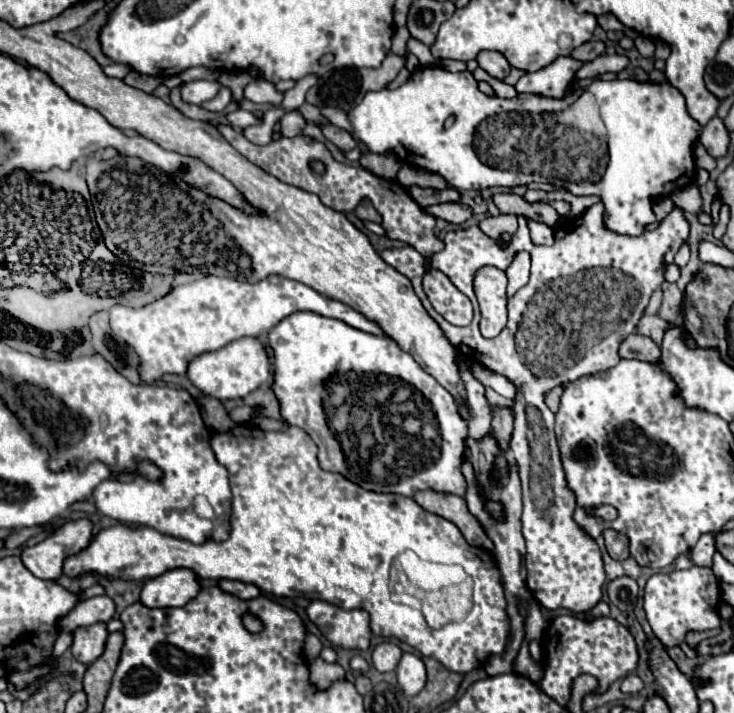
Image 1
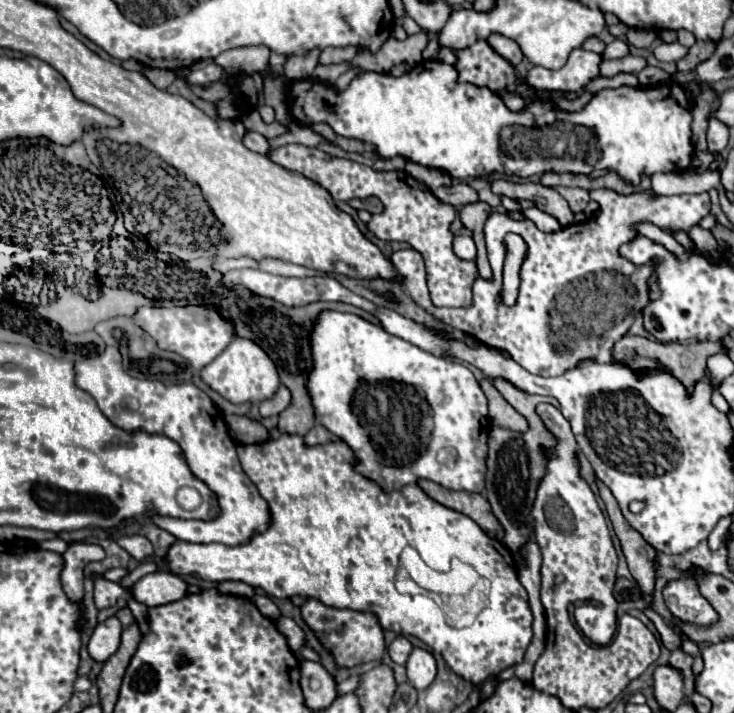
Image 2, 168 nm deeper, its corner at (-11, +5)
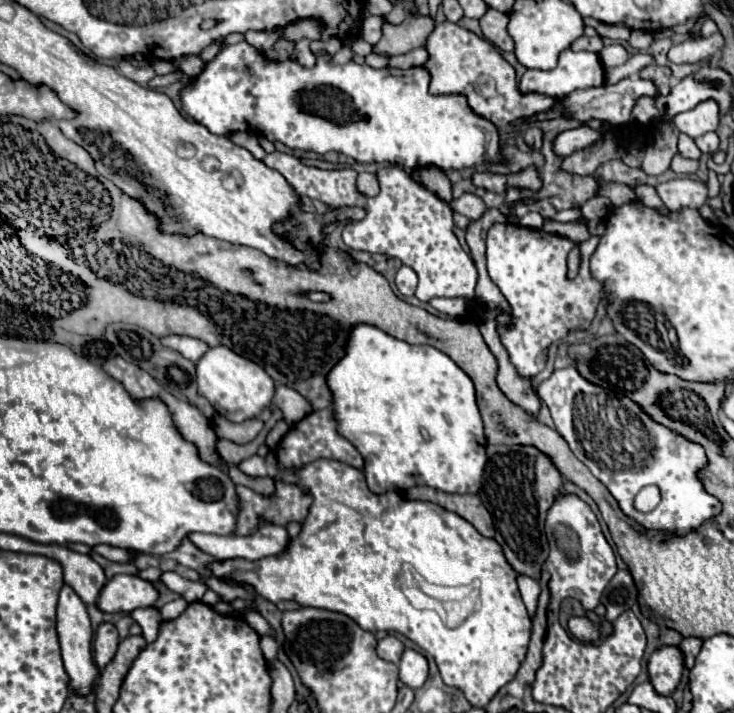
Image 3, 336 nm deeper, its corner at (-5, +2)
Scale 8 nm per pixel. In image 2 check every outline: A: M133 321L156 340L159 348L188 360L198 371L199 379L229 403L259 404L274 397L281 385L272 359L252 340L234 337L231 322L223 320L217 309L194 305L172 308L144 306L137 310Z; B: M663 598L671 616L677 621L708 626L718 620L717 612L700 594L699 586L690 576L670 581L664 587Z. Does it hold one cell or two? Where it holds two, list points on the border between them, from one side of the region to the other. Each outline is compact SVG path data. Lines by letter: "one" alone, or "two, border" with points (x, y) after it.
A: two, border (235, 337), (216, 355), (198, 371)
B: one

